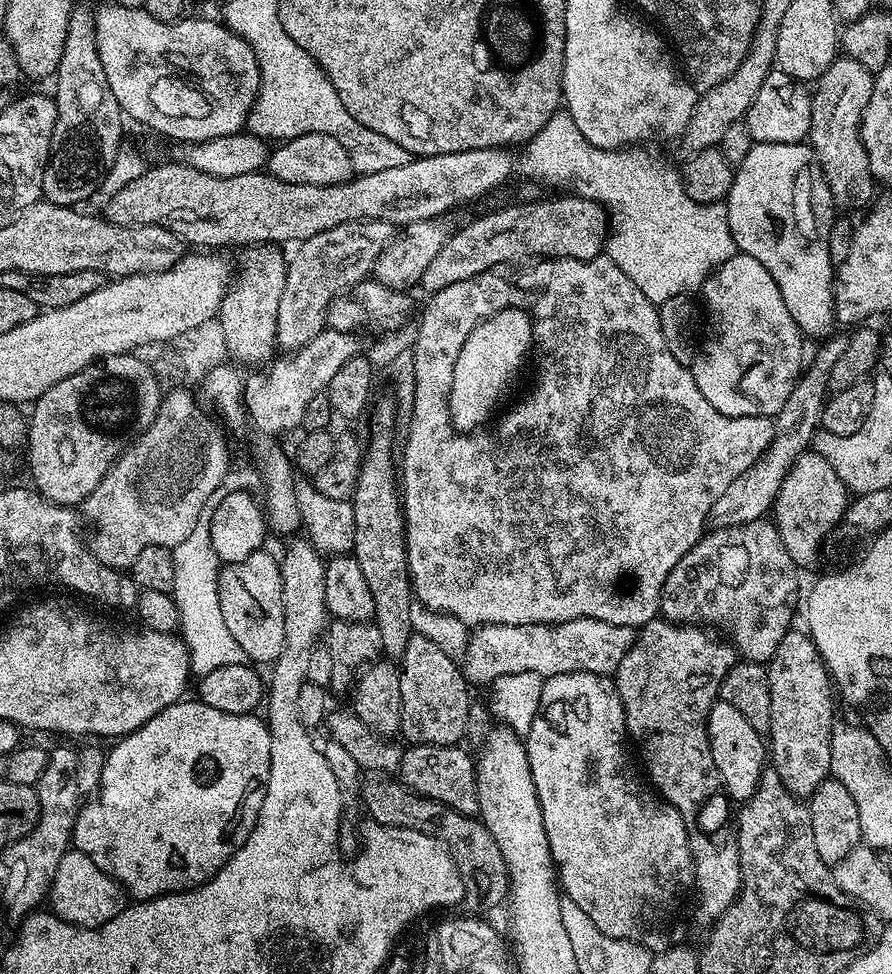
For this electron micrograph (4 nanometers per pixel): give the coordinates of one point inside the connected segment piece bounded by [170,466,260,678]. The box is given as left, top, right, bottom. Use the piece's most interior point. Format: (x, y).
(196, 568)

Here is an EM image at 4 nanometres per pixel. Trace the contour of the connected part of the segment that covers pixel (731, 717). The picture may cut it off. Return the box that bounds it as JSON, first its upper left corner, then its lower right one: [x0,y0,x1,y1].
[708,699,766,801]

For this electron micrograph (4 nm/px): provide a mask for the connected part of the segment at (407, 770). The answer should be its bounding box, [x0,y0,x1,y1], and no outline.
[398,744,480,816]

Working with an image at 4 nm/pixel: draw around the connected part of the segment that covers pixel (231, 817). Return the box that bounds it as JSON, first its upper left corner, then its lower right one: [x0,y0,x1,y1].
[72,699,270,901]

